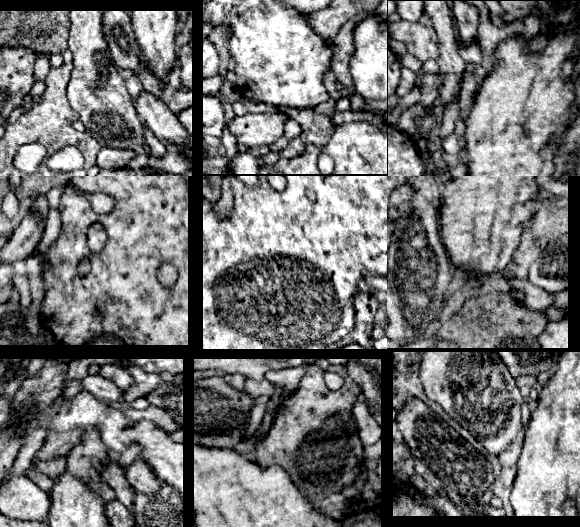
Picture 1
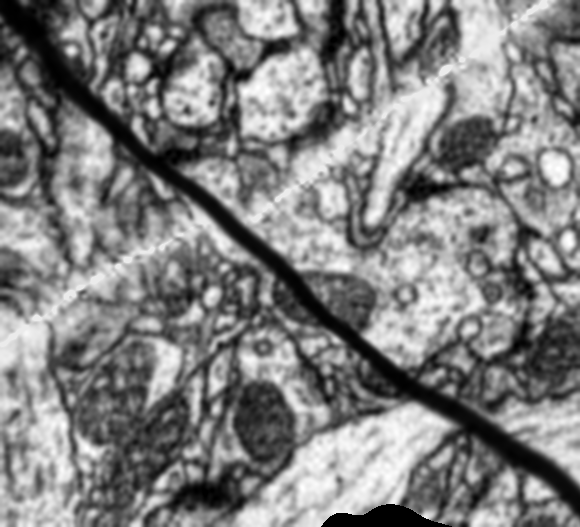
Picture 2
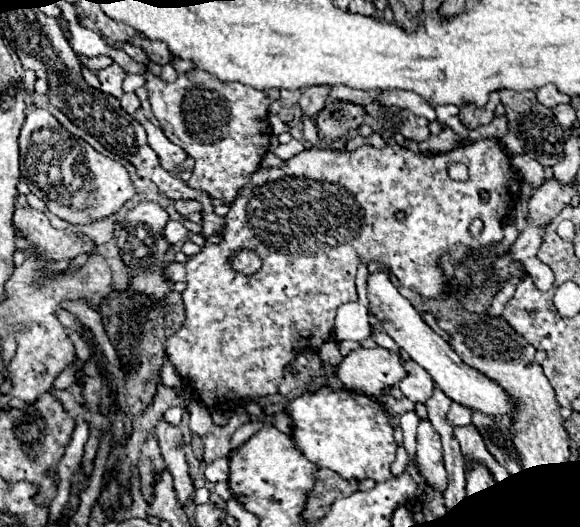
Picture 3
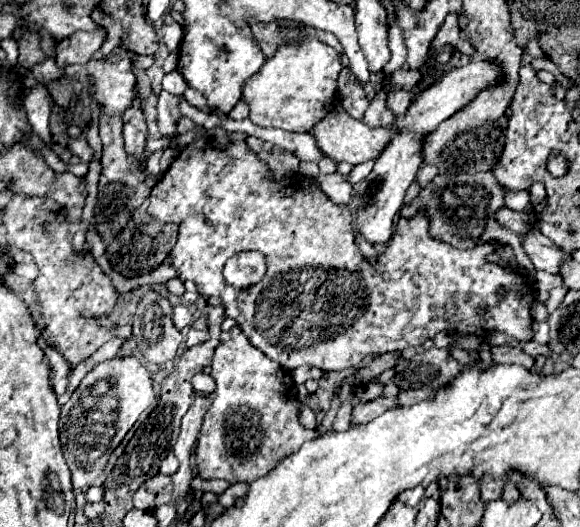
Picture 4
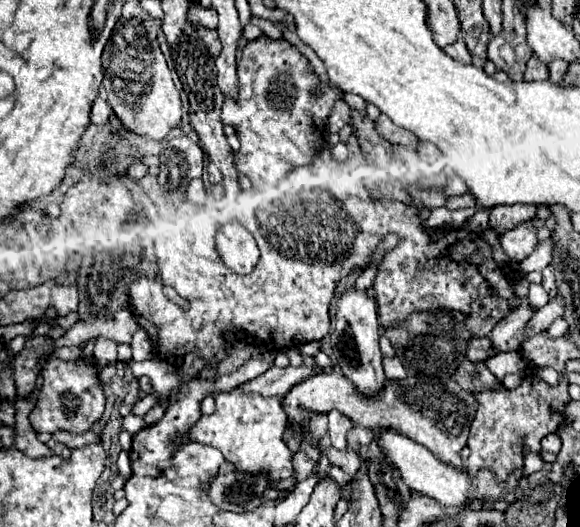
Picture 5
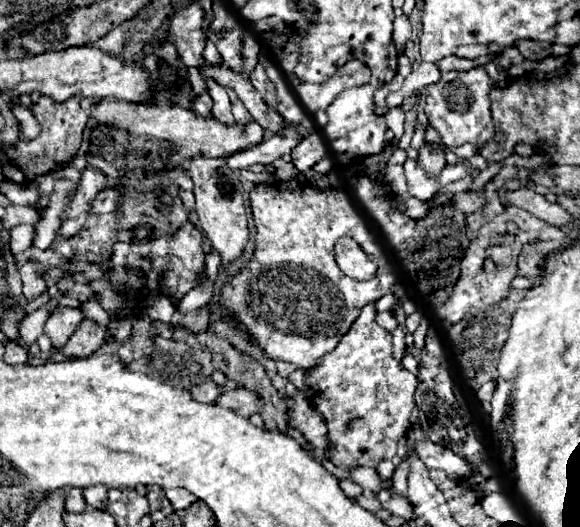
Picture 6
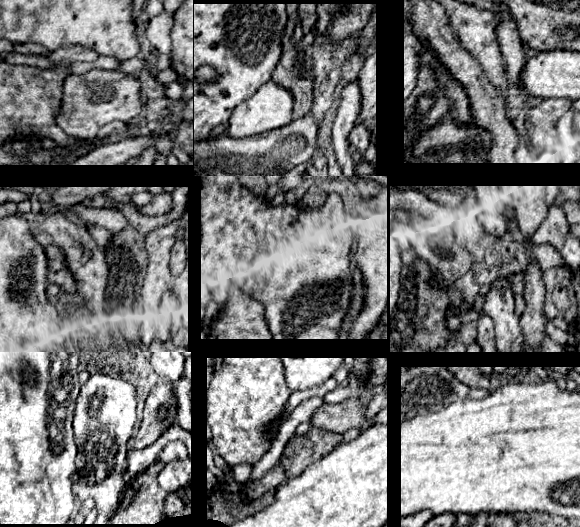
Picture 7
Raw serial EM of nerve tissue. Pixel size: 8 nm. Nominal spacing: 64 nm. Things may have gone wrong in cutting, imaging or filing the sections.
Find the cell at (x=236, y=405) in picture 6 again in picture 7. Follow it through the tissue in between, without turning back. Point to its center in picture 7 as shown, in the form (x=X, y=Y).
(x=352, y=414)

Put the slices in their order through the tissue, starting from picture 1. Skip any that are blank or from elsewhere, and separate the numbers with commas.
1, 2, 3, 4, 5, 6, 7

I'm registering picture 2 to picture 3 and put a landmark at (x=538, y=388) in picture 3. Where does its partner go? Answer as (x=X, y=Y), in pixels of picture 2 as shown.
(x=498, y=92)

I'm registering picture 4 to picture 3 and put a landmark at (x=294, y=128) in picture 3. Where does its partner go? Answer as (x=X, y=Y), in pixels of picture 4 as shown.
(x=322, y=394)

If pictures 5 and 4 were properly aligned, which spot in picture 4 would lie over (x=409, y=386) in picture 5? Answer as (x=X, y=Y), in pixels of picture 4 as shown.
(x=439, y=167)

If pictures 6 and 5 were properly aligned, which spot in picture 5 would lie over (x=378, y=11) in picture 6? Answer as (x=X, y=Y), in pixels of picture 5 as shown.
(x=141, y=501)

